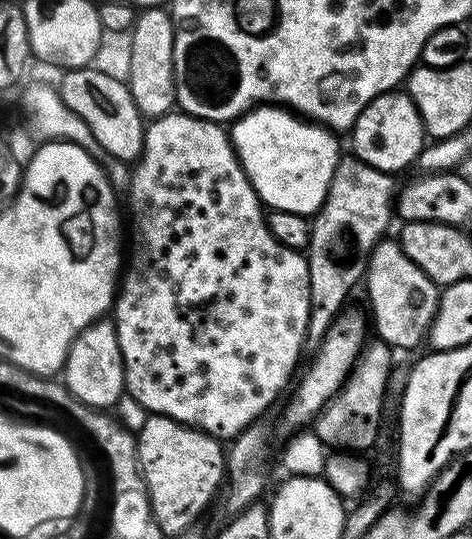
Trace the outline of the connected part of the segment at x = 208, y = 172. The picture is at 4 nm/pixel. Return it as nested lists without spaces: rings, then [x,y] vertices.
[[[180,111],[152,118],[145,126],[145,150],[132,169],[129,213],[133,216],[133,242],[127,245],[127,268],[120,278],[111,310],[112,320],[117,326],[121,358],[125,364],[125,393],[135,398],[150,414],[164,415],[173,421],[191,425],[194,429],[202,429],[218,439],[238,437],[284,391],[293,372],[294,377],[298,372],[297,360],[301,357],[301,349],[306,348],[305,332],[309,322],[309,262],[306,254],[275,239],[269,229],[263,202],[243,171],[228,132],[216,121],[204,121]]]

